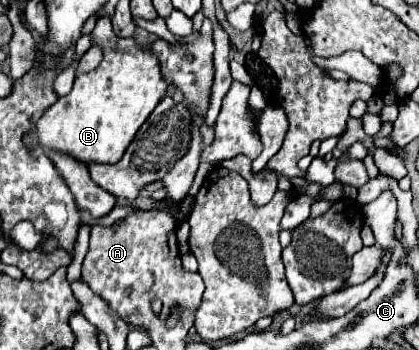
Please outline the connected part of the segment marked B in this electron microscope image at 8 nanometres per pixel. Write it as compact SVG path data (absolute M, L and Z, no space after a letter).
M111 18L97 20L91 32L91 46L103 50L99 66L75 76L73 90L59 98L37 122L33 134L25 138L29 146L41 144L47 150L69 154L85 164L115 164L153 108L165 98L167 82L161 76L159 60L141 48L133 38L119 38L111 30Z

